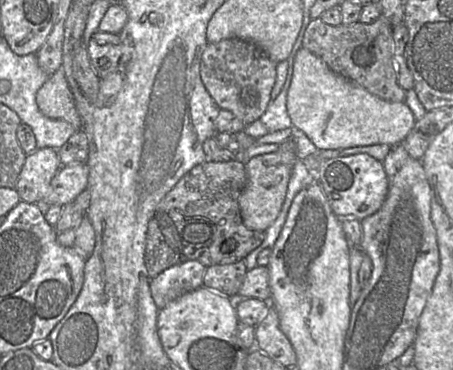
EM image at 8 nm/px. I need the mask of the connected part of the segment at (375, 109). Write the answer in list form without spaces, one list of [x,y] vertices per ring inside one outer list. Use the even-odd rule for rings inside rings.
[[[303,46],[294,59],[287,94],[287,111],[292,125],[303,131],[318,150],[401,144],[416,119],[405,102],[383,100],[359,84],[335,73],[318,56]]]

